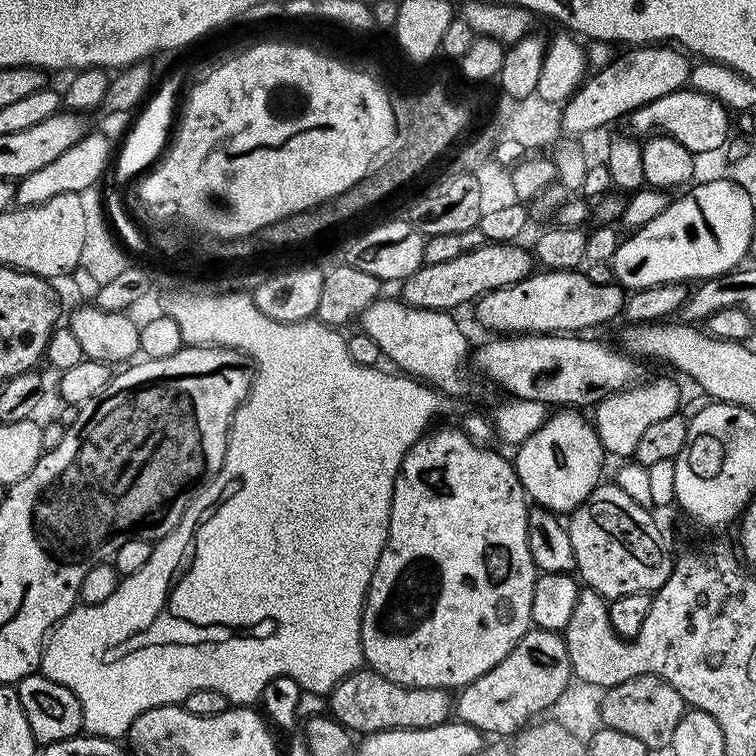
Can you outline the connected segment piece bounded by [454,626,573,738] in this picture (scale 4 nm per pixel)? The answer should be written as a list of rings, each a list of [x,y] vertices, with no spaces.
[[[533,626],[514,646],[514,650],[510,650],[510,654],[506,654],[506,658],[502,658],[502,662],[498,662],[498,666],[494,666],[494,670],[474,678],[474,682],[459,689],[454,700],[454,716],[459,723],[474,726],[481,734],[487,734],[492,738],[510,737],[529,722],[535,721],[540,716],[539,712],[546,711],[547,713],[559,696],[567,690],[572,679],[570,654],[566,650],[563,635],[559,631]]]

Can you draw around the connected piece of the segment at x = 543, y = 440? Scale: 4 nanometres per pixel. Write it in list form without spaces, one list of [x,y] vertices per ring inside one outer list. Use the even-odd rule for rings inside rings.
[[[553,411],[549,415],[548,421],[534,434],[530,434],[530,438],[526,438],[524,444],[515,449],[514,463],[516,473],[520,479],[520,485],[525,490],[527,499],[533,505],[547,508],[548,511],[557,514],[571,514],[596,489],[596,485],[601,483],[602,476],[600,476],[600,471],[603,470],[604,459],[606,459],[604,447],[600,444],[595,427],[589,421],[587,424],[576,412],[579,411]]]

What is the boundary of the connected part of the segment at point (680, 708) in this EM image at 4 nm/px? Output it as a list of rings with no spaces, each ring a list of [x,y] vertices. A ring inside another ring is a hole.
[[[635,676],[618,686],[603,689],[601,714],[605,728],[622,730],[622,734],[631,734],[638,738],[650,750],[656,748],[671,749],[674,729],[682,722],[686,705],[682,694],[657,676]]]

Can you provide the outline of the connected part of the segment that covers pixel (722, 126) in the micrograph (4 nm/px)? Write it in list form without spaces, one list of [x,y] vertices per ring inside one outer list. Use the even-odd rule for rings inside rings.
[[[690,86],[678,89],[674,94],[666,94],[666,98],[658,98],[627,117],[626,124],[633,128],[640,138],[652,133],[660,133],[676,139],[686,150],[695,153],[700,151],[718,151],[724,148],[730,139],[728,132],[729,109],[724,107],[710,94],[695,92]]]

